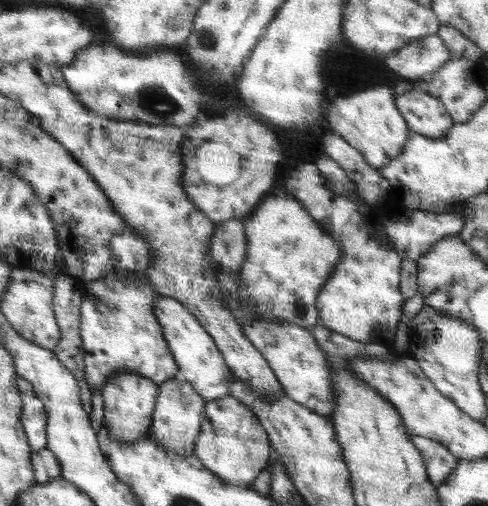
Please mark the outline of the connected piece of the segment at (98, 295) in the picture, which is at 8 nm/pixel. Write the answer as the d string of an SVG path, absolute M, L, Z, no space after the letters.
M144 274L138 278L128 276L128 280L93 280L81 283L79 290L84 376L91 391L102 391L106 381L119 372L136 372L158 385L176 376L178 365L163 337L157 313L153 312L162 295L151 287Z

